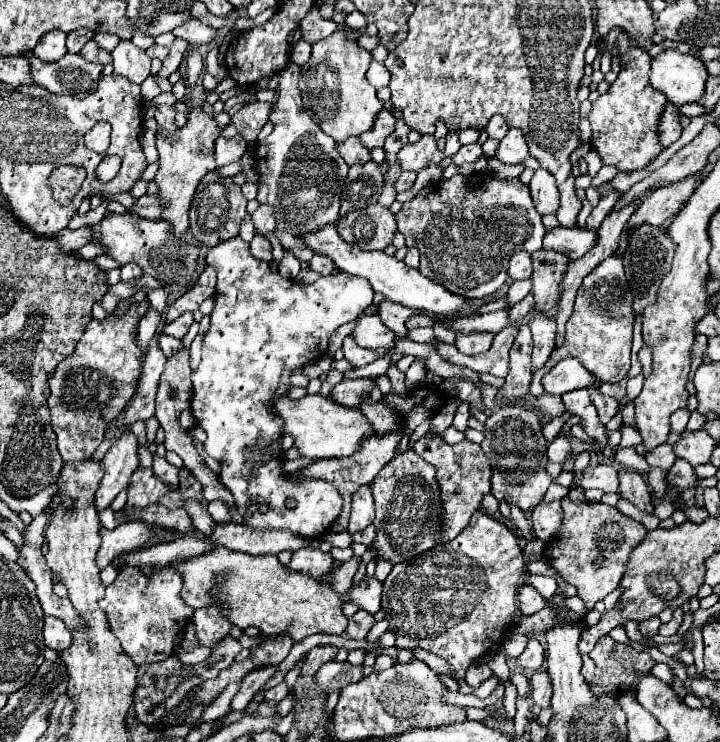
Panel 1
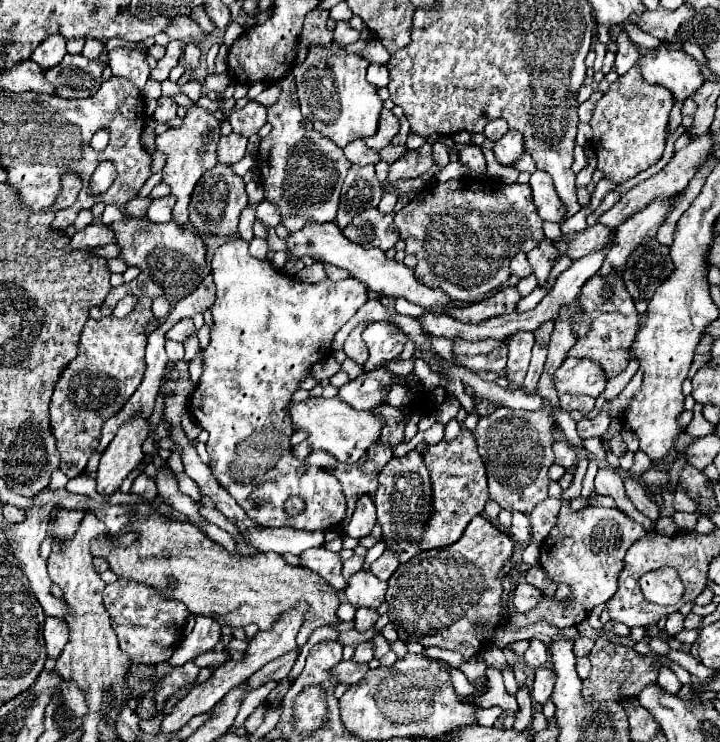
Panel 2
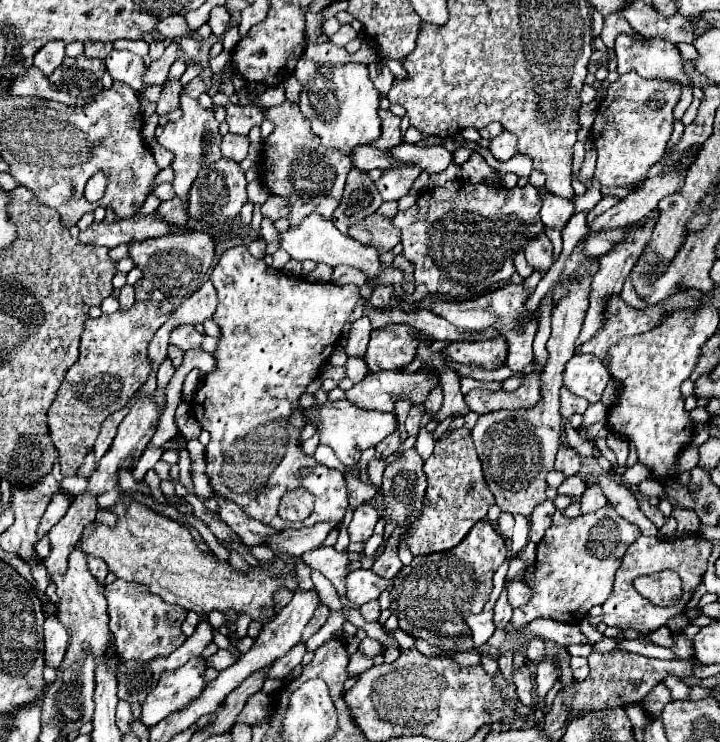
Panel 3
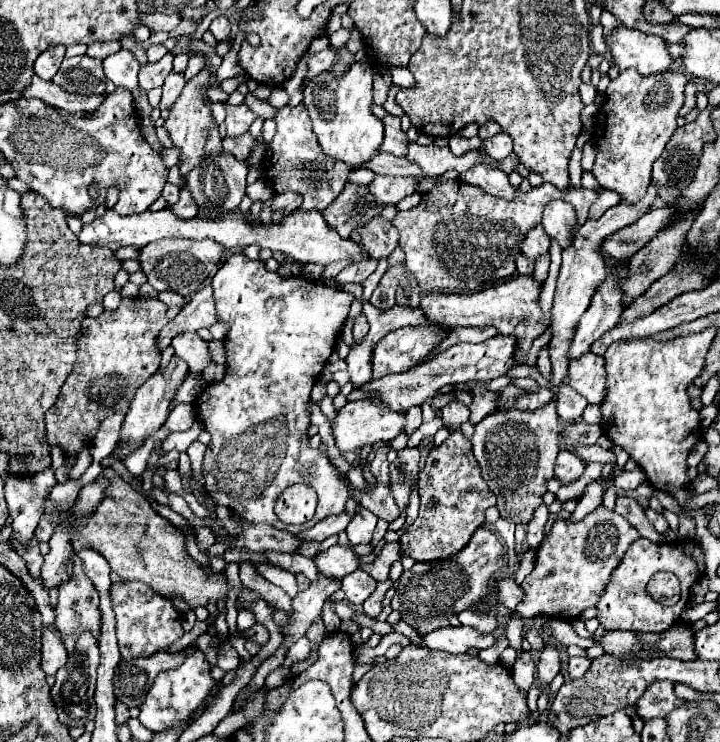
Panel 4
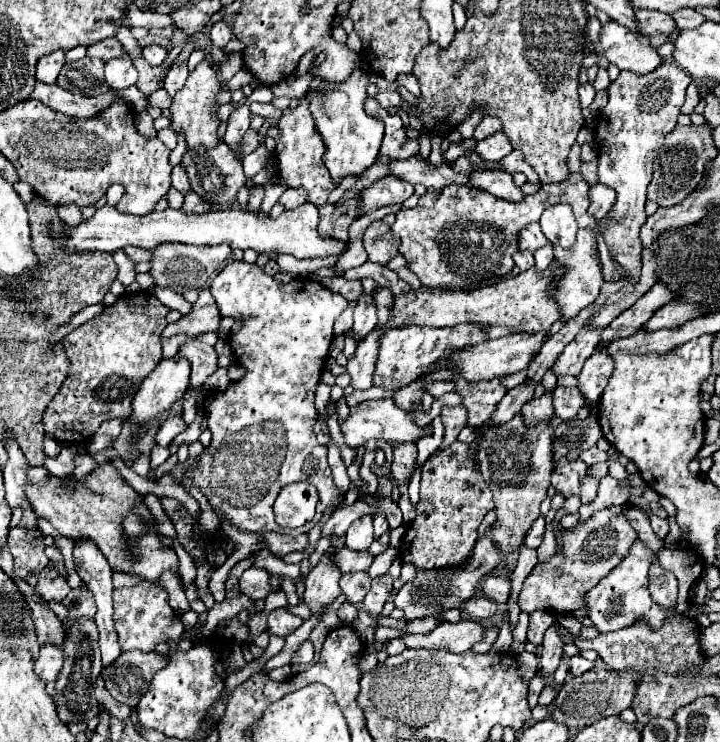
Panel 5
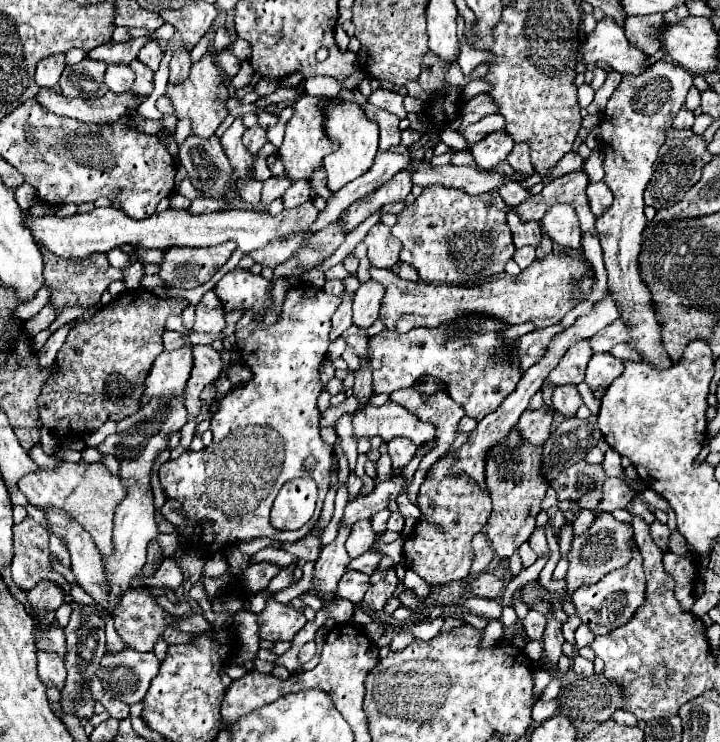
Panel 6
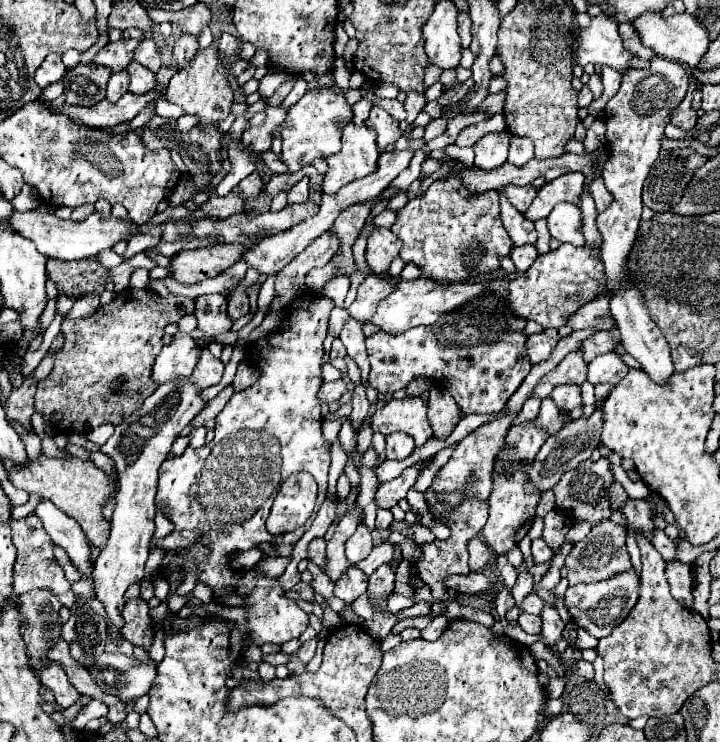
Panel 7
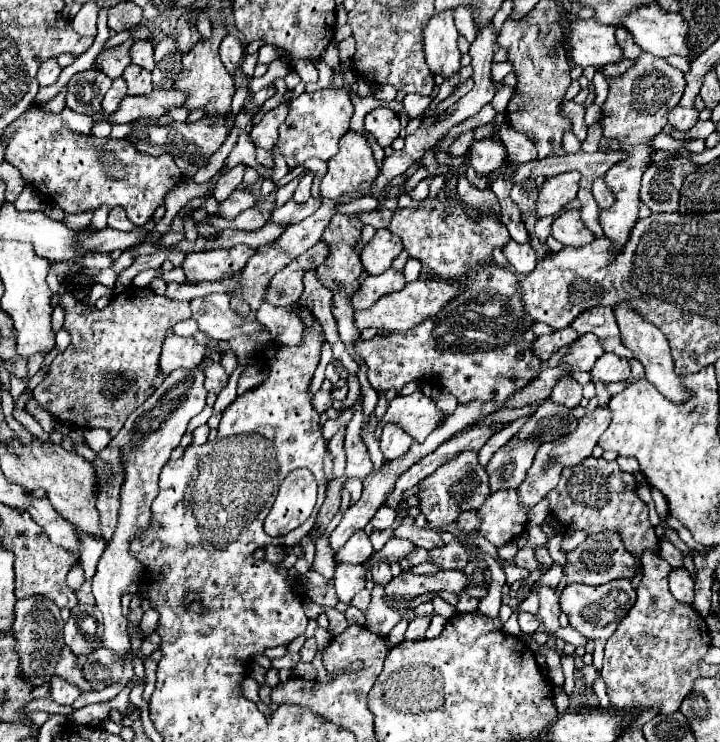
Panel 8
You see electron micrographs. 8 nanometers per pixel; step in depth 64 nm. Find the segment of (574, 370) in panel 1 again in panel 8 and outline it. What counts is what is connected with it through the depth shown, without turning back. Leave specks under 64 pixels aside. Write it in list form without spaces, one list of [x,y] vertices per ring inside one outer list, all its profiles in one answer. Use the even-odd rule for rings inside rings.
[[[604,354],[598,358],[592,376],[604,382],[624,382],[630,376],[630,364],[626,358],[620,358],[616,354]]]

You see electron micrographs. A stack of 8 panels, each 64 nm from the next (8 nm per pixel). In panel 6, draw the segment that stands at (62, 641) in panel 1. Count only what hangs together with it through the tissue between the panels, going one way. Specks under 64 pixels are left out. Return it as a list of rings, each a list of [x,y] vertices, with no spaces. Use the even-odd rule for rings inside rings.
[[[38,652],[38,676],[48,688],[62,690],[62,684],[66,682],[66,668],[64,660],[58,654]]]

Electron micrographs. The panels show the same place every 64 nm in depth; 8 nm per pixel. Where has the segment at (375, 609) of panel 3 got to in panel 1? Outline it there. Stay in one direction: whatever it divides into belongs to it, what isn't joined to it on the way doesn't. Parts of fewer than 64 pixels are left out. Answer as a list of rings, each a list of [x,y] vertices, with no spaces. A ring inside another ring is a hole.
[[[358,610],[350,620],[348,620],[348,628],[346,632],[350,634],[350,638],[354,640],[362,640],[366,638],[368,630],[374,626],[374,616],[372,614],[366,614],[366,610]]]

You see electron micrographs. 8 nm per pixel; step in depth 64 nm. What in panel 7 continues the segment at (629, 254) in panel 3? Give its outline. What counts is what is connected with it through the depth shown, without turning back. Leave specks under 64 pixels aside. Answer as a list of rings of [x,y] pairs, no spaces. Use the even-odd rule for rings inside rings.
[[[576,350],[572,354],[568,354],[554,370],[550,370],[546,376],[542,376],[542,380],[538,382],[538,386],[532,392],[532,398],[546,398],[550,396],[550,392],[560,386],[560,384],[582,384],[586,382],[586,364],[582,360],[582,354]]]

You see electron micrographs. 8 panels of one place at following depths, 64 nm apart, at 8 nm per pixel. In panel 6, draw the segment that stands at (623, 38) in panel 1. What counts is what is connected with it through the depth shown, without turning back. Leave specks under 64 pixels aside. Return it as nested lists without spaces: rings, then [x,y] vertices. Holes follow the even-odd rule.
[[[658,60],[642,74],[622,76],[620,86],[616,88],[604,110],[606,117],[600,123],[604,143],[602,146],[606,152],[604,182],[614,194],[614,204],[610,206],[610,210],[596,218],[596,230],[604,250],[604,266],[608,272],[608,288],[614,294],[620,318],[626,318],[630,322],[628,342],[632,350],[636,350],[646,364],[658,370],[670,368],[672,362],[664,350],[660,326],[650,306],[650,292],[640,280],[638,254],[642,244],[642,230],[648,224],[644,216],[642,194],[652,176],[652,166],[656,162],[658,150],[666,140],[666,130],[672,126],[676,112],[684,104],[690,86],[692,74],[688,70],[684,70],[676,62]],[[601,124],[608,124],[608,128],[604,128],[604,133]]]

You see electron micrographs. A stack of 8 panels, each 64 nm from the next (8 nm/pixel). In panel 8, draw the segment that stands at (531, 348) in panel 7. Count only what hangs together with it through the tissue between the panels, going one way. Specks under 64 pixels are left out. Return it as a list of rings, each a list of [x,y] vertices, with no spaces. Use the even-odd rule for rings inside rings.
[[[562,328],[562,330],[556,330],[548,336],[540,336],[538,342],[534,342],[534,354],[540,358],[540,360],[548,360],[552,354],[556,354],[562,346],[570,346],[572,342],[576,342],[580,338],[580,334],[574,330],[574,328]]]

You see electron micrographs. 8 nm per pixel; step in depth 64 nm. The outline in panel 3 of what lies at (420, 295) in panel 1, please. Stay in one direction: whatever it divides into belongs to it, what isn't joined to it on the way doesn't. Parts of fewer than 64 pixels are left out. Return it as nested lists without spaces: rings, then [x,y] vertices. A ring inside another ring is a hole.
[[[310,214],[306,216],[298,226],[290,226],[286,232],[278,232],[278,240],[280,240],[280,248],[286,250],[290,254],[290,258],[302,262],[302,260],[314,260],[314,262],[324,262],[328,266],[352,266],[352,268],[360,268],[368,274],[368,280],[374,280],[374,286],[400,286],[404,274],[392,266],[382,266],[376,248],[372,246],[364,246],[362,242],[340,234],[338,228],[332,224],[332,220],[326,220],[318,214]]]

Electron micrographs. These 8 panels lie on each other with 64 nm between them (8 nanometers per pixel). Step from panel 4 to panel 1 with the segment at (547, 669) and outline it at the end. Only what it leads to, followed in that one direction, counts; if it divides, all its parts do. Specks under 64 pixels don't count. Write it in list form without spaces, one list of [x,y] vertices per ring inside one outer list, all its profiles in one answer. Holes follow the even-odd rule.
[[[546,670],[534,672],[530,686],[532,686],[532,700],[534,700],[540,708],[548,708],[548,706],[550,706],[552,690],[550,690],[550,676],[546,674]]]

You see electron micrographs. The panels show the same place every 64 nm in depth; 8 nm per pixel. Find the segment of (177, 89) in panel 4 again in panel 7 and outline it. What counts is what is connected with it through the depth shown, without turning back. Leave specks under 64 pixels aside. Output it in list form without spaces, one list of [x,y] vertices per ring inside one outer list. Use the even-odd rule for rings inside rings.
[[[182,32],[182,36],[174,44],[174,60],[178,62],[180,68],[184,68],[194,58],[196,50],[198,50],[198,36]]]

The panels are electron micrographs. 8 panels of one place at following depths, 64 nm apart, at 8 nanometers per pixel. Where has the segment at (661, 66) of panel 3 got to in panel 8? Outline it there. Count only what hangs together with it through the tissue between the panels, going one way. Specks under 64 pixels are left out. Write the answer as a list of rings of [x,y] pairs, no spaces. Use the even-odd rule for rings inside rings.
[[[594,18],[570,22],[568,52],[570,60],[582,68],[602,68],[616,64],[622,58],[622,50],[614,38],[616,26],[602,26]]]

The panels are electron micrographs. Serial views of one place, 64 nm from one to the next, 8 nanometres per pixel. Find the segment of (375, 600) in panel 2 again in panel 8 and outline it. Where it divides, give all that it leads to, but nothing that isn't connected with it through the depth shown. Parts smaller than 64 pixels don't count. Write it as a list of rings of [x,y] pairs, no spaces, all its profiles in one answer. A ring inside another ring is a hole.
[[[338,564],[336,566],[334,588],[342,602],[350,602],[364,586],[366,586],[364,566],[354,566],[354,564]]]

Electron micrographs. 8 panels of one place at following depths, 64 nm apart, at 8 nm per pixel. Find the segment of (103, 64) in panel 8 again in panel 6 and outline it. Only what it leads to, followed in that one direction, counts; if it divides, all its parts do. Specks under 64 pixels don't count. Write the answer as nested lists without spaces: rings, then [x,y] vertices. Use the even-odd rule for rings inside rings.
[[[132,38],[128,42],[108,42],[90,50],[88,56],[92,60],[102,60],[106,64],[130,64],[146,40],[148,38]]]

